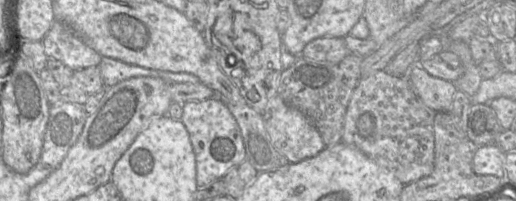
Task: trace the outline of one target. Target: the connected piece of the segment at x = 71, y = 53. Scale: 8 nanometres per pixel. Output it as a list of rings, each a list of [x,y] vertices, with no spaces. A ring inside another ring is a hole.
[[[55,20],[42,42],[49,58],[61,61],[74,71],[98,66],[103,59],[70,27],[60,21]]]

